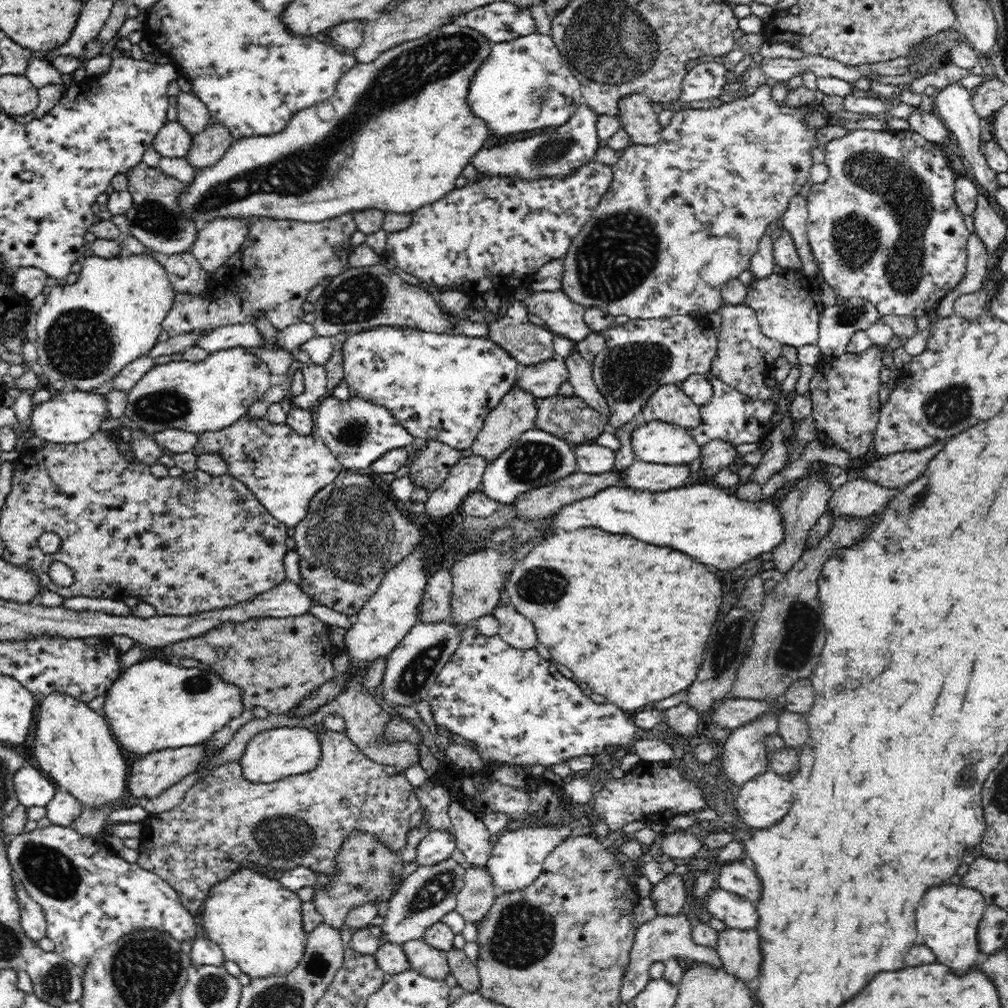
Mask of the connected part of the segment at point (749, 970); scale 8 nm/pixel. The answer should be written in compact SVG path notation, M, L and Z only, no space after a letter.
M728 928L718 931L715 949L723 969L740 980L755 983L763 965L757 929Z

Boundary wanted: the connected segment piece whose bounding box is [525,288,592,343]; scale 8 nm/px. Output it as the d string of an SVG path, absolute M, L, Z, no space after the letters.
M561 288L530 292L525 304L530 315L536 314L544 320L542 326L571 342L582 342L592 332L583 319L586 307L572 301Z

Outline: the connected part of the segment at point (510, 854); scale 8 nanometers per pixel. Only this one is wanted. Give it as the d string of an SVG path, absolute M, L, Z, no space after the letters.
M536 825L504 832L494 844L484 868L499 893L514 893L534 883L543 869L544 860L566 839L572 837L567 826L539 828Z

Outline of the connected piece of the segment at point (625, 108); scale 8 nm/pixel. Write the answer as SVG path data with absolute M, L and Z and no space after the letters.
M642 93L624 95L619 100L621 128L631 138L633 145L651 146L661 140L662 126L651 100Z

